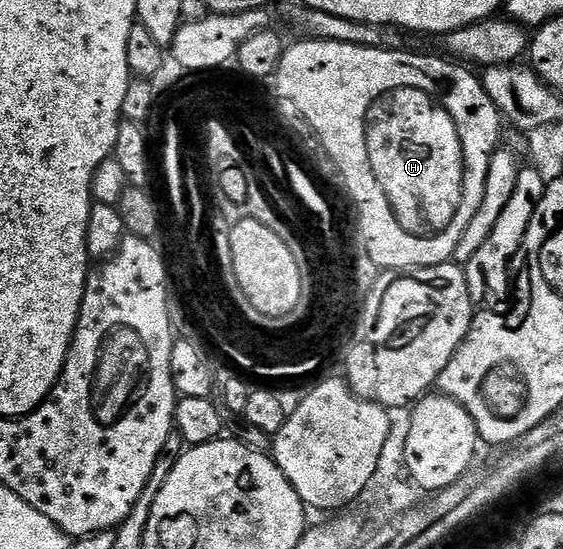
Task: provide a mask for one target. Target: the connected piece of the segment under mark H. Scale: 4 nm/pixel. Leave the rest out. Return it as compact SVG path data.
M396 87L380 95L371 104L365 120L368 165L374 170L378 184L387 195L388 205L402 230L412 237L431 239L450 226L450 221L461 205L464 155L457 127L450 114L425 91L417 87Z

